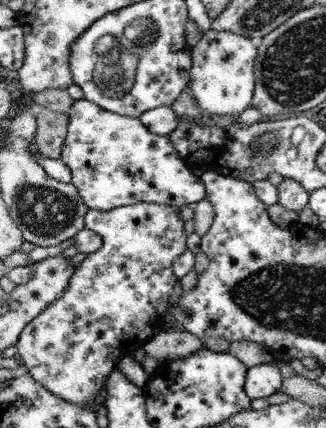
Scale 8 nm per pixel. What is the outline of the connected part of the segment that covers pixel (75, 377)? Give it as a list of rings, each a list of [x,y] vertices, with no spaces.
[[[137,203],[111,211],[88,209],[84,227],[101,236],[101,248],[83,259],[72,272],[65,292],[29,321],[16,344],[17,352],[35,382],[71,404],[87,407],[96,402],[109,373],[124,356],[131,356],[156,339],[171,306],[169,294],[179,280],[173,270],[175,260],[187,250],[184,223],[178,207],[171,205]]]

